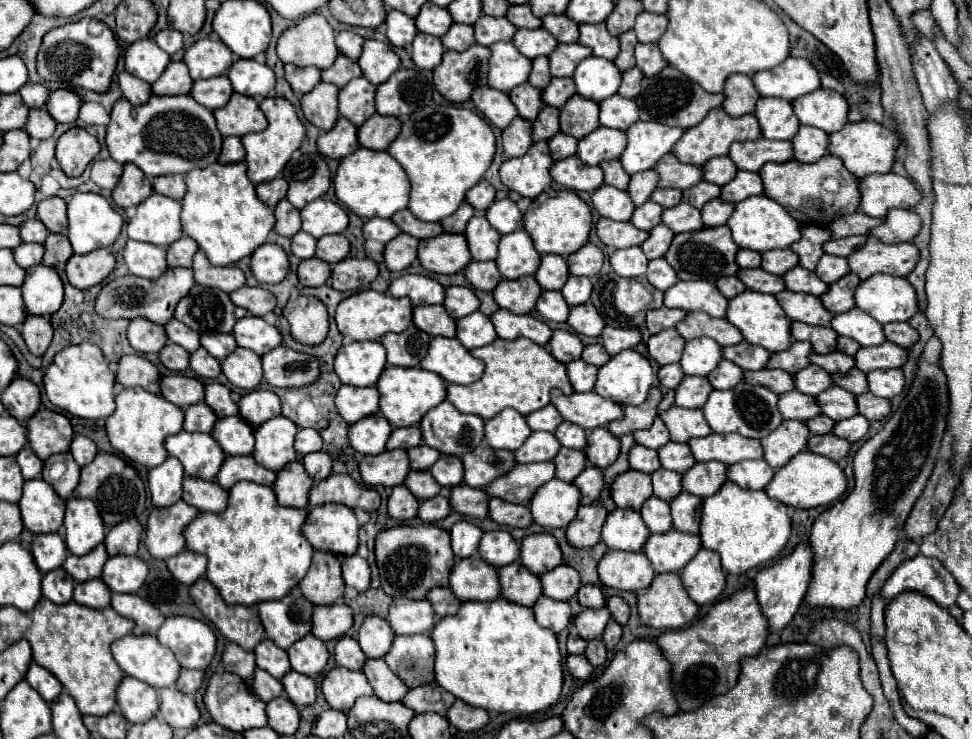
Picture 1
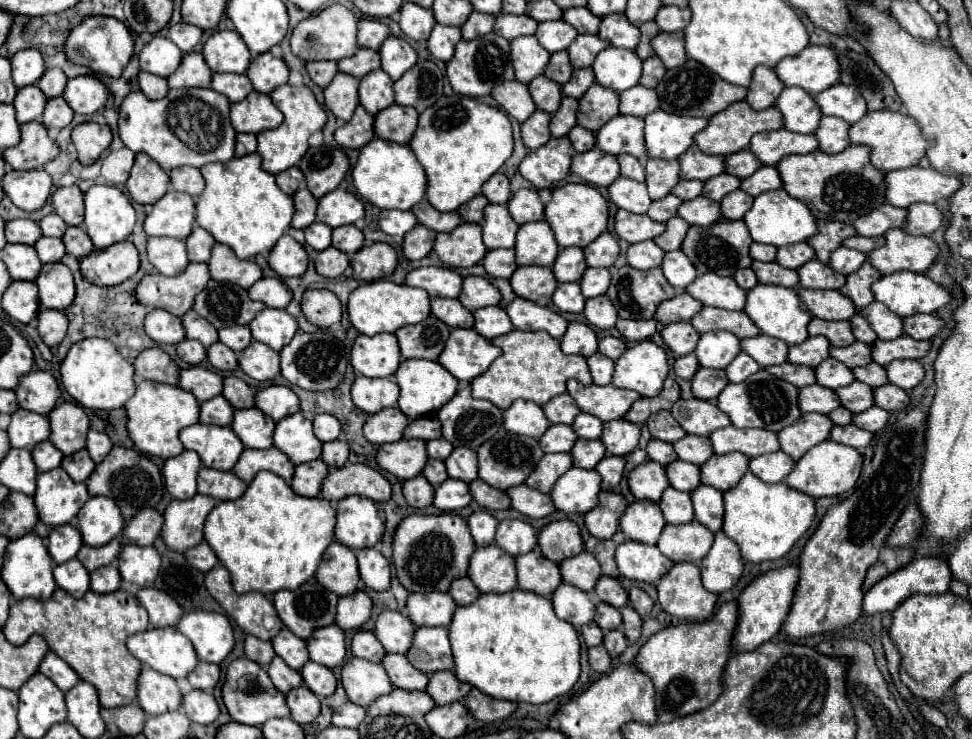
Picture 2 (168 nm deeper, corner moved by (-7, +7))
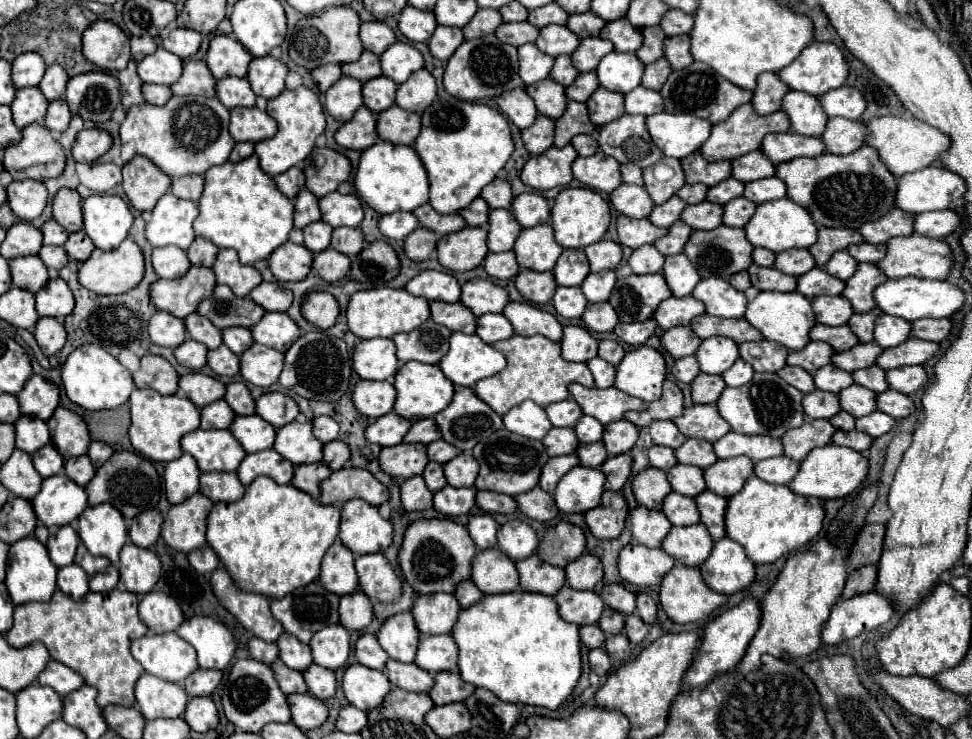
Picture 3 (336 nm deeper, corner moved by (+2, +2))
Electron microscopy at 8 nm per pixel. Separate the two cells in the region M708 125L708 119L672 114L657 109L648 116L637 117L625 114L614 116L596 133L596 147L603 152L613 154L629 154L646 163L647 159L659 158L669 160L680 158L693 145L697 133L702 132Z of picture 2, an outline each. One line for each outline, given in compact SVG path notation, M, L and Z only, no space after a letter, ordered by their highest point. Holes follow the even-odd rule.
M657 109L644 116L646 153L650 158L680 158L693 145L697 133L708 125L708 119L672 114Z
M618 114L596 133L596 147L603 152L613 154L629 154L646 163L644 117Z

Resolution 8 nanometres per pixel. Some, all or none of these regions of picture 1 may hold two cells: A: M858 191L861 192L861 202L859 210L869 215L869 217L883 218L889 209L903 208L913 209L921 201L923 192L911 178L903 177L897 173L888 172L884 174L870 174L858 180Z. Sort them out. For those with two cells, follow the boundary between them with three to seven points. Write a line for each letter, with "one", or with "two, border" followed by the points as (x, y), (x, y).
A: one

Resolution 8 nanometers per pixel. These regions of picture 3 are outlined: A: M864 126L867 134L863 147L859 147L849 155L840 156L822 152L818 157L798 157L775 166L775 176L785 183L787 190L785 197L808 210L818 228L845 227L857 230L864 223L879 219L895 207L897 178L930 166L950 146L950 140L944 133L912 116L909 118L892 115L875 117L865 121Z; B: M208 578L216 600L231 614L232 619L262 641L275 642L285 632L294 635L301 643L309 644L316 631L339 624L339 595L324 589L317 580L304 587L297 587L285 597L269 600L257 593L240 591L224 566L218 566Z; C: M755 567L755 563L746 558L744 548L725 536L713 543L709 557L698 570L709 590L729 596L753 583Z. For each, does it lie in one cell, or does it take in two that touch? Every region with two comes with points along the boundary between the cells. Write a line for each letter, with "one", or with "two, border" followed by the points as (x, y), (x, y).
A: two, border (863, 145), (868, 144), (871, 146), (876, 151), (878, 159), (896, 178)
B: two, border (270, 600), (270, 612), (283, 631)
C: one

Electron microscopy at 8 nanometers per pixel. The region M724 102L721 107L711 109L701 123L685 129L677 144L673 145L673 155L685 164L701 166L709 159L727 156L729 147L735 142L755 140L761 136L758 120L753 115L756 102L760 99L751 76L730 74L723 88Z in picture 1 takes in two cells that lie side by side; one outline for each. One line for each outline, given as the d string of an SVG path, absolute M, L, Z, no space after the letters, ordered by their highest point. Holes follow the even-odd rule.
M739 73L730 74L725 80L723 95L725 98L721 109L730 117L753 114L756 102L761 96L754 88L751 76Z
M717 107L711 109L701 123L685 129L677 144L673 145L673 155L685 164L701 166L709 159L727 156L729 147L735 142L755 140L761 136L761 130L755 115L747 114L742 117L730 117L728 113Z

